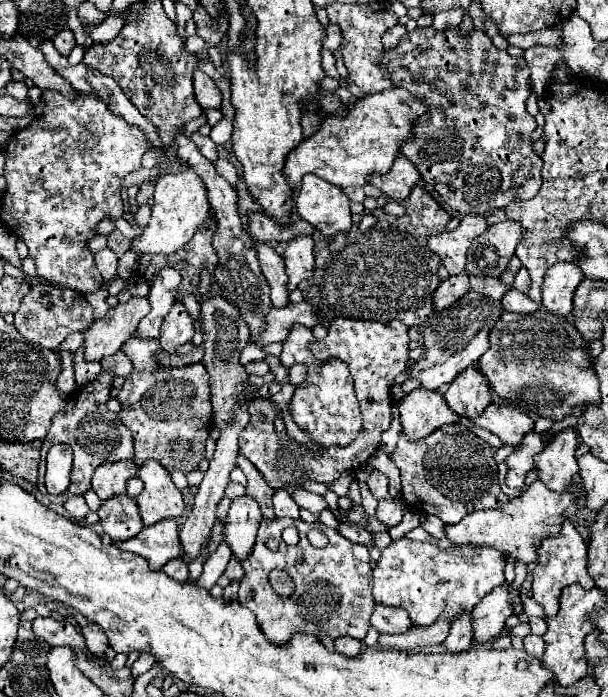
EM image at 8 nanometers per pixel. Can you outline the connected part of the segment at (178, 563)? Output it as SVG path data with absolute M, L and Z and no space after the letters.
M174 559L174 561L170 561L170 563L166 563L164 565L164 569L162 569L166 575L170 575L172 579L176 579L176 581L188 581L188 565L182 561L182 559Z

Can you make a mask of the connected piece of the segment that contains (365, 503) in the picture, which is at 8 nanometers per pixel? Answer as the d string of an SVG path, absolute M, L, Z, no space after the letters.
M364 485L364 491L360 491L360 495L362 495L362 507L364 507L364 513L366 513L366 515L370 515L370 517L374 517L378 501L374 499L374 495L368 491L368 487L366 487L366 485Z

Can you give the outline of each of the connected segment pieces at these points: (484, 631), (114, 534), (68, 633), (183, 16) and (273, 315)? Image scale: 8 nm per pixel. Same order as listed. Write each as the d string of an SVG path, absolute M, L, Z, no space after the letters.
M504 583L496 587L492 593L488 593L478 607L474 607L470 619L474 629L474 643L486 643L496 637L506 627L506 619L512 615L512 609L508 605L508 585Z
M128 495L104 501L98 509L98 515L104 533L112 541L126 541L130 537L136 537L144 527L136 509L136 501Z
M36 617L32 621L32 631L38 635L38 639L46 641L50 647L70 645L76 649L86 649L84 637L76 631L76 627L70 621L56 621L52 617Z
M176 2L175 4L176 13L177 13L177 29L178 35L184 39L184 42L187 39L185 32L186 22L192 18L193 14L189 8L186 8L186 5L180 2Z
M306 301L298 303L298 305L286 305L282 309L272 307L270 313L266 315L266 327L260 333L258 339L250 339L250 343L256 343L258 347L266 347L270 343L280 343L286 339L286 335L290 333L290 327L294 323L302 323L306 327L314 327L316 323L328 325L326 321L322 321L322 317L318 317L318 313L314 309L310 309L310 305Z

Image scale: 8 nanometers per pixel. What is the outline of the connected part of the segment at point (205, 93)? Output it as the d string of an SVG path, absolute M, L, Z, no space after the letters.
M200 69L194 71L194 93L196 93L196 101L198 105L206 111L206 109L220 109L220 89L214 85L214 81Z

